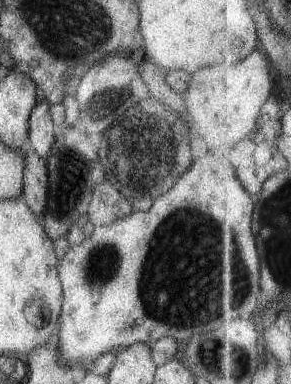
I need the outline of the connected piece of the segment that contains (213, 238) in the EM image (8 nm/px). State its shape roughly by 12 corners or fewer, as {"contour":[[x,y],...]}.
{"contour":[[231,154],[58,261],[58,360],[259,317]]}

